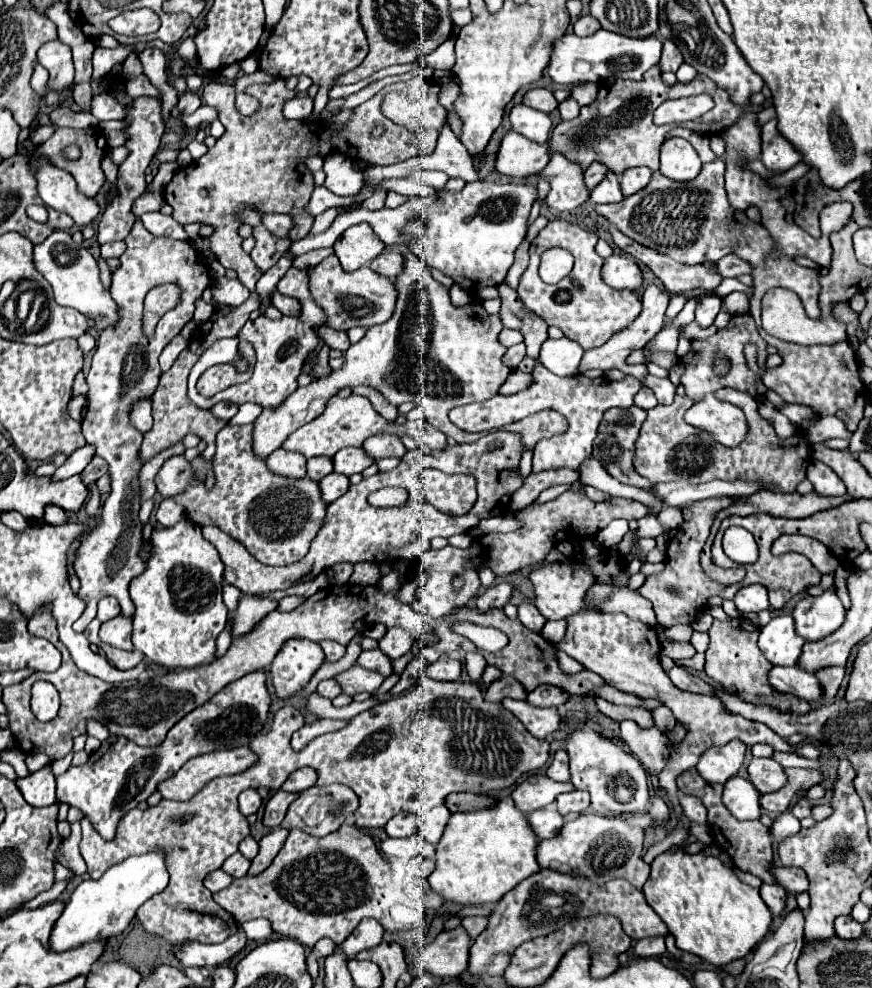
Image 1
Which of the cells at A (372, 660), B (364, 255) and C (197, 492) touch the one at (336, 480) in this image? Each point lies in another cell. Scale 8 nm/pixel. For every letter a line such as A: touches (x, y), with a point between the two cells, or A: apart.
A: apart
B: apart
C: touches (321, 494)

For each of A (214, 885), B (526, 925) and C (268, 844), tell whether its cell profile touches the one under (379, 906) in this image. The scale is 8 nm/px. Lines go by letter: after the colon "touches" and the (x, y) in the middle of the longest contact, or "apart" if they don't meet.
A: touches (224, 887)
B: apart
C: touches (272, 861)

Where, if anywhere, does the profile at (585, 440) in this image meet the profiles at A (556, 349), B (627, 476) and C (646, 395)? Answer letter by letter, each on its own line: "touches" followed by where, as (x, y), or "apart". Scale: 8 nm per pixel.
A: touches (554, 373)
B: touches (601, 422)
C: touches (635, 394)

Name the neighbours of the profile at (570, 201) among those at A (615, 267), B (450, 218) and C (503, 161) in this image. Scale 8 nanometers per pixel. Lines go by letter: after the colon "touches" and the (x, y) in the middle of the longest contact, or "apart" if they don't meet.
A: apart
B: touches (527, 182)
C: touches (539, 170)

